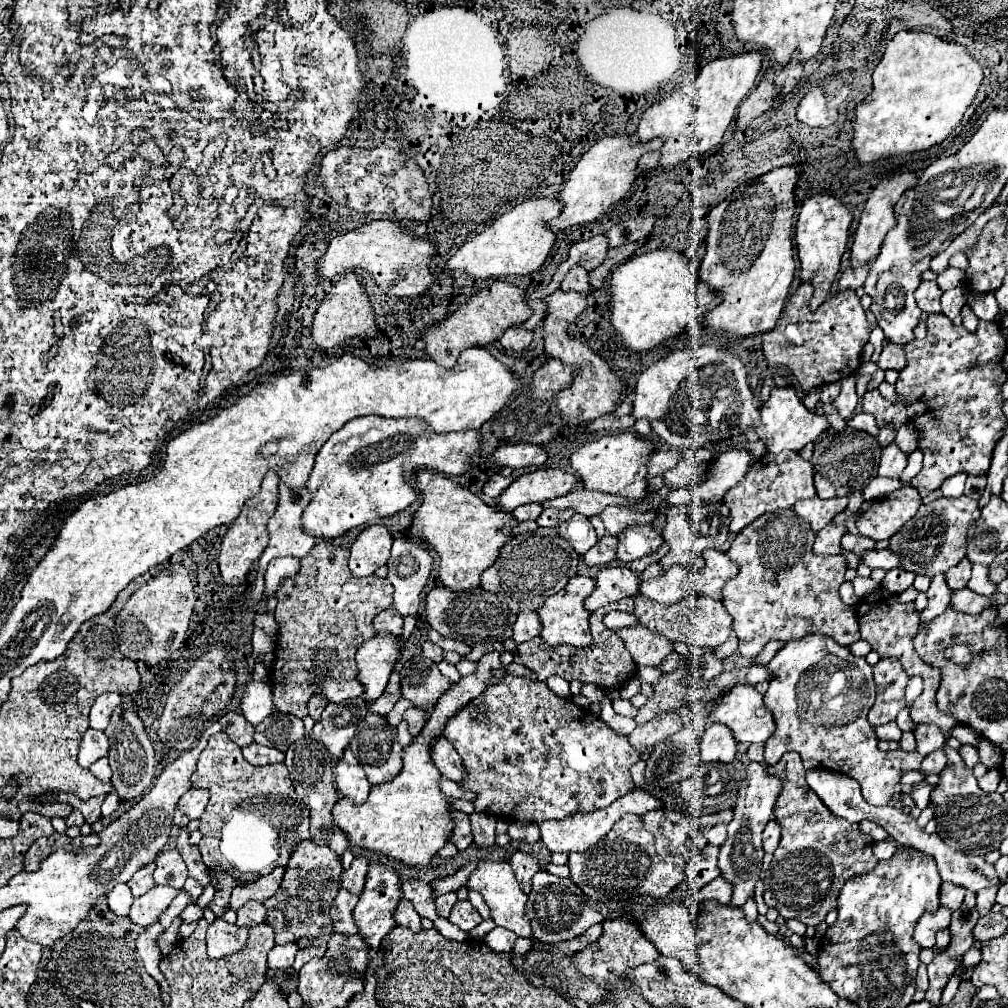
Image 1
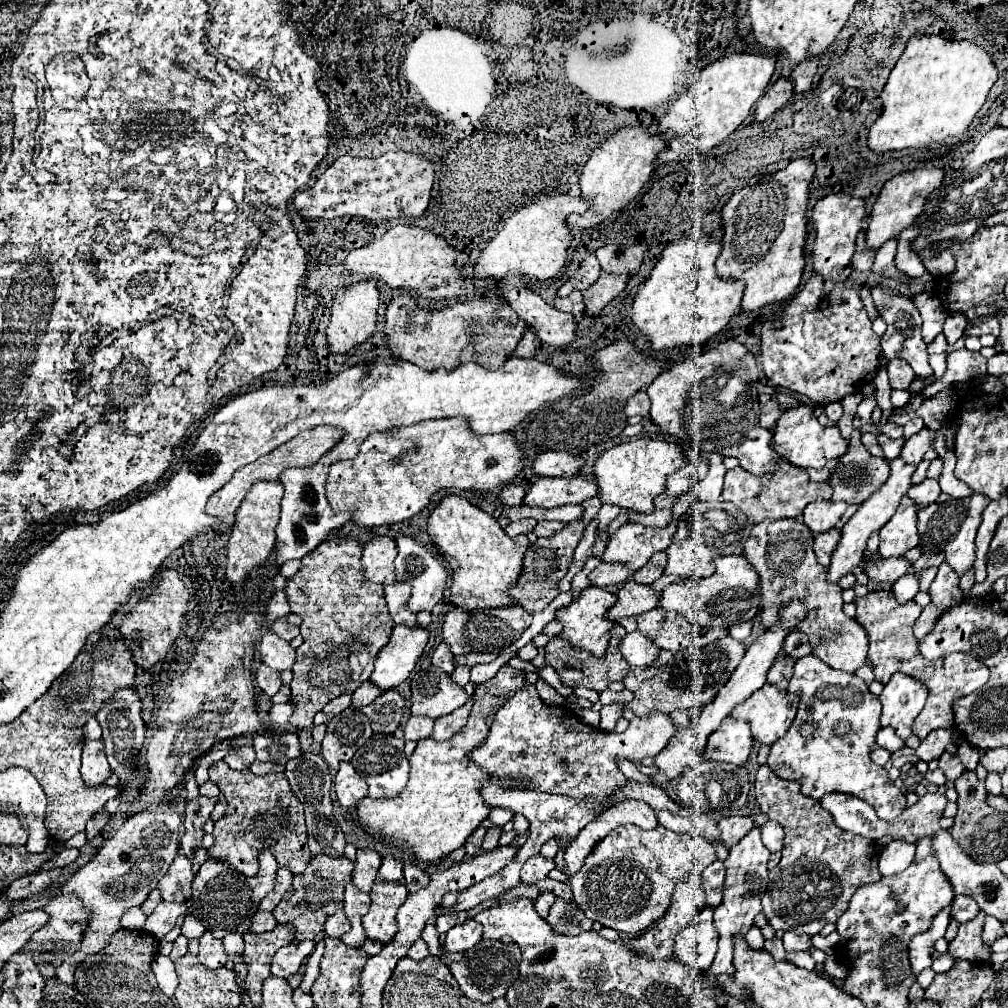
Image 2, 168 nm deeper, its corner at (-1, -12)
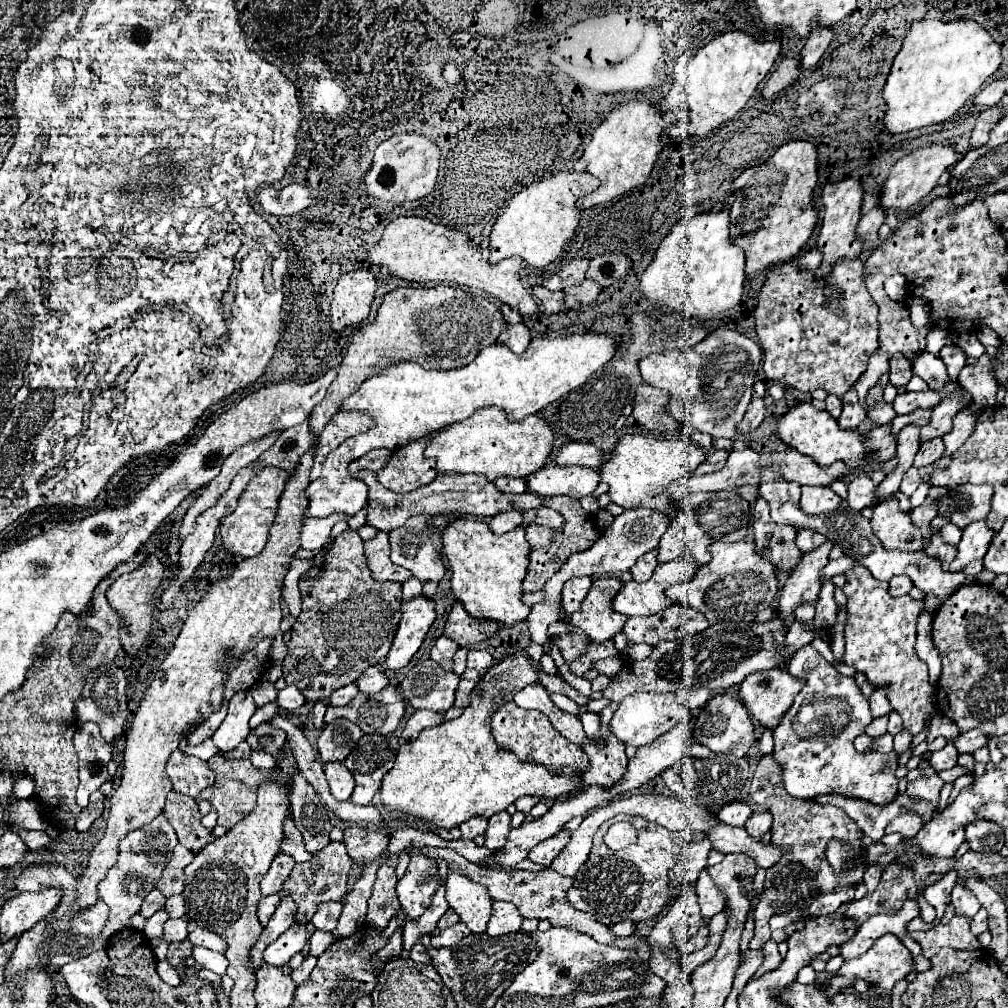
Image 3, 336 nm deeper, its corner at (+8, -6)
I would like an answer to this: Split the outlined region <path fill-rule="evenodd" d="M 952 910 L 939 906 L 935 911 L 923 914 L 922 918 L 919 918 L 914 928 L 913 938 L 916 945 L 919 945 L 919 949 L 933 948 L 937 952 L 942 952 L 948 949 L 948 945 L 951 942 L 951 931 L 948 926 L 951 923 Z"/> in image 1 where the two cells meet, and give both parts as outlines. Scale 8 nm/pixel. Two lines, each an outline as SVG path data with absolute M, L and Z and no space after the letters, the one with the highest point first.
M939 906L935 911L923 914L914 928L913 938L919 949L935 947L936 934L951 923L952 910Z
M943 928L942 930L939 930L939 933L936 934L936 944L934 949L937 952L942 952L946 949L948 949L948 945L951 942L951 931L949 928Z

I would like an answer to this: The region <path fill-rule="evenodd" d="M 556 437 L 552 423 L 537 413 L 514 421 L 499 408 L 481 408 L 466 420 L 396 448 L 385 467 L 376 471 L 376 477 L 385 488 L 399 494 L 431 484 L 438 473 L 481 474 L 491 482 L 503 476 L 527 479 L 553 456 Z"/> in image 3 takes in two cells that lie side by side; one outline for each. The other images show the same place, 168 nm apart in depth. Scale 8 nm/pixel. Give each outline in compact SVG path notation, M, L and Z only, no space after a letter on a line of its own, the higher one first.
M487 407L476 410L466 420L438 430L436 437L428 441L424 455L436 459L436 471L441 474L481 474L491 482L503 476L527 479L545 467L553 456L556 437L552 423L537 413L514 421L508 419L504 410Z
M433 432L416 442L393 450L391 460L376 471L377 481L393 492L404 494L431 484L438 476L436 459L425 457L428 441L436 437Z

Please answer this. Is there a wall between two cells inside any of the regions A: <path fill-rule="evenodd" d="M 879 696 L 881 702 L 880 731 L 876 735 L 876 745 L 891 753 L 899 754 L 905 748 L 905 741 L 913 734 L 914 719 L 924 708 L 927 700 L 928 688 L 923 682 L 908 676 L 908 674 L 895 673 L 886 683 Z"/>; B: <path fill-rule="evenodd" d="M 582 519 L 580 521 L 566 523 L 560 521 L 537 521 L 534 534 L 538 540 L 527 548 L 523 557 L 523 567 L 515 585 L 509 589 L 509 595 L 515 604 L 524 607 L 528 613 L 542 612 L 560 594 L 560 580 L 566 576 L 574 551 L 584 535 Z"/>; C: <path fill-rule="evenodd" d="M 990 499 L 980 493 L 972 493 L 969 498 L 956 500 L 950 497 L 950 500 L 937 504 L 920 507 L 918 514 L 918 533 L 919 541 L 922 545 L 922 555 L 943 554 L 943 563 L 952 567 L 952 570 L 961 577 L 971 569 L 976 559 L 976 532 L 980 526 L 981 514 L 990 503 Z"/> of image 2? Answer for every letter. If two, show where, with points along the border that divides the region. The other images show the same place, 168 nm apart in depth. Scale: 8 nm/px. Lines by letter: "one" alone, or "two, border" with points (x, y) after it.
A: two, border (880, 727), (889, 726), (905, 740)
B: two, border (565, 525), (549, 537), (538, 537)
C: one

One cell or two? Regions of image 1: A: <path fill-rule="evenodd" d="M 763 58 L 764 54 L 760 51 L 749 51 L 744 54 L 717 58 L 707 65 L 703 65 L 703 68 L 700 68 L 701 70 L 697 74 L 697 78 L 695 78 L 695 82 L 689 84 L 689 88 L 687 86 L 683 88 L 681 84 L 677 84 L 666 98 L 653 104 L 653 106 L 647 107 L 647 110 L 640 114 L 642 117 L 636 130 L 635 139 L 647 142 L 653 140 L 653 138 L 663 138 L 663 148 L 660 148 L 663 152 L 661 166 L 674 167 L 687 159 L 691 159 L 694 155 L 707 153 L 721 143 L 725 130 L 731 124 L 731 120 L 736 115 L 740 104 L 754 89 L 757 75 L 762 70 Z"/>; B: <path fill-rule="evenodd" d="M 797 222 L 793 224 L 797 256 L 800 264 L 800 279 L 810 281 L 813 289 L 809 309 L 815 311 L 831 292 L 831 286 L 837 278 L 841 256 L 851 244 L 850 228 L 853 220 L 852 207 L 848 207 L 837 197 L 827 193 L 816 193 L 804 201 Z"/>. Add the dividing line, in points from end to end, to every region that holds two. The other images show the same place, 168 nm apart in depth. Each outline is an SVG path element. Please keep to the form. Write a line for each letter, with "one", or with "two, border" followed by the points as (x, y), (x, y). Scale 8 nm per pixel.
A: one
B: one

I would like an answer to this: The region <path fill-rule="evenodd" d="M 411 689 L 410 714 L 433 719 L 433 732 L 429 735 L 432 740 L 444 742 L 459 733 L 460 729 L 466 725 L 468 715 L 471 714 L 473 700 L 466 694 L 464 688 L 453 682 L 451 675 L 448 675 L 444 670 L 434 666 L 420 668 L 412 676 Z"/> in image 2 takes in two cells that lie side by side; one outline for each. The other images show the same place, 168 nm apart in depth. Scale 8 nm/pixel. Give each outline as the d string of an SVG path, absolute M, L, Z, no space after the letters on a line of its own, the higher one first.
M420 668L412 676L410 714L425 718L440 718L461 708L470 699L463 687L453 682L451 675L440 668Z
M468 699L461 708L454 710L454 712L447 714L447 716L433 719L433 732L429 735L429 738L432 738L434 741L444 742L452 738L454 734L459 733L460 729L463 729L464 725L466 725L472 706L473 700Z

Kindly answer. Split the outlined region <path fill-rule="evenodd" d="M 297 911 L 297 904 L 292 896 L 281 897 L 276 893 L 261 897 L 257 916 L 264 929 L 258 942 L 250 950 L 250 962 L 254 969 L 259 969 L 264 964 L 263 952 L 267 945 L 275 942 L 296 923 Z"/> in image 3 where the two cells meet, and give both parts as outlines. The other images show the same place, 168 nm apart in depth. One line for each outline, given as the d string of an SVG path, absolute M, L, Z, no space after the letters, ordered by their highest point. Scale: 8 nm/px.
M278 893L268 896L263 895L263 897L261 897L261 901L257 908L257 916L260 925L263 925L263 927L267 926L271 917L273 917L273 913L278 908L279 903L281 903L281 899L282 897L278 896Z
M292 896L282 897L281 903L267 926L264 927L258 942L250 950L250 962L254 969L259 969L264 964L263 952L267 945L275 942L281 934L284 934L291 925L296 923L297 911L297 904Z

